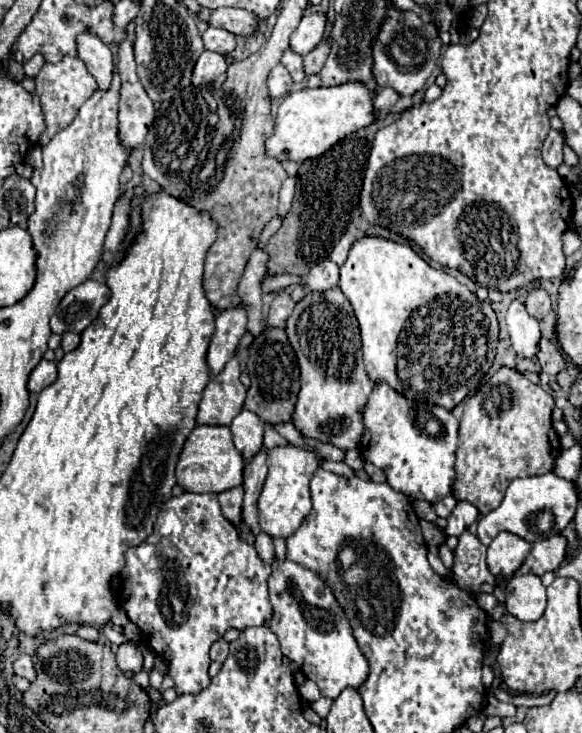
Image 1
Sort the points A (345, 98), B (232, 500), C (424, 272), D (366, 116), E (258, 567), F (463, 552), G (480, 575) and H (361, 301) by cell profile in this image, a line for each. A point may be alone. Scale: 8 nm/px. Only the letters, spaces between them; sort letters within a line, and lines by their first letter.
A D
B
C H
E
F G

